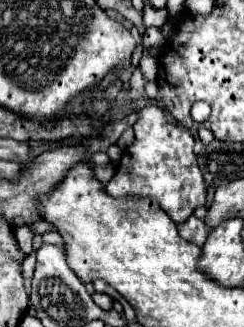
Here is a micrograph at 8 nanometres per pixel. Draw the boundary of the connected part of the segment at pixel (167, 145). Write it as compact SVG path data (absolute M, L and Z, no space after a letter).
M146 105L146 107L142 107L138 111L138 119L136 119L136 123L132 127L134 127L136 139L122 153L118 169L116 169L116 175L106 185L106 193L110 193L110 197L114 197L114 199L130 199L130 197L152 199L154 203L160 205L162 211L168 213L168 217L174 223L184 223L194 213L196 207L206 205L206 185L204 185L202 171L198 167L198 159L196 159L196 155L192 151L194 149L194 137L192 137L192 133L186 127L182 127L182 125L176 125L176 127L168 125L166 117L164 117L164 113L162 113L162 109L158 105Z

